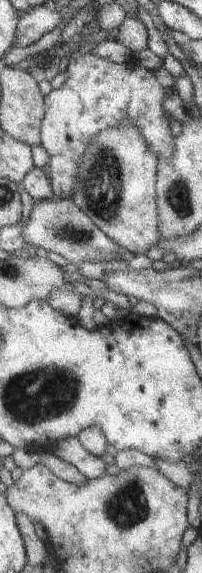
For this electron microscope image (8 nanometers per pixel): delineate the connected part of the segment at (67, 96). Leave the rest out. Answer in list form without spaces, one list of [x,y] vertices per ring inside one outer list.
[[[74,50],[66,58],[63,67],[67,77],[59,89],[53,89],[45,95],[45,114],[40,126],[39,145],[47,151],[49,157],[44,172],[53,198],[64,200],[64,197],[71,197],[77,163],[81,161],[85,147],[99,131],[107,127],[119,127],[129,121],[135,125],[137,133],[141,133],[141,139],[147,143],[147,149],[156,159],[171,157],[172,136],[161,101],[175,89],[174,86],[161,87],[155,80],[155,70],[146,71],[132,59],[115,64],[89,52],[81,55]]]

